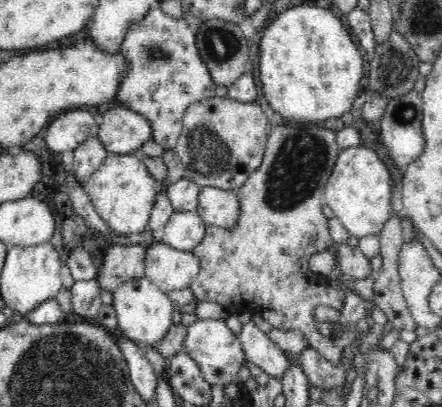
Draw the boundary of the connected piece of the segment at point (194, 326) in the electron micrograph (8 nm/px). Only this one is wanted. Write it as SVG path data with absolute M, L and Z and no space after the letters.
M200 319L194 321L186 331L184 351L199 368L202 378L211 386L225 386L238 379L238 372L246 363L246 357L239 338L230 331L225 320Z

